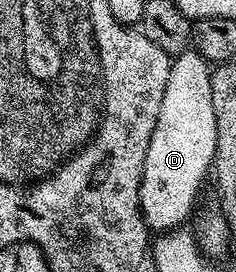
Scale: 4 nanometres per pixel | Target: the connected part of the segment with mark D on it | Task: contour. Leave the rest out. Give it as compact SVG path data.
M189 48L176 56L171 64L162 107L143 166L140 210L151 231L173 231L181 227L187 217L191 217L198 192L207 174L209 177L215 161L216 148L217 120L213 106L211 67L199 52Z

